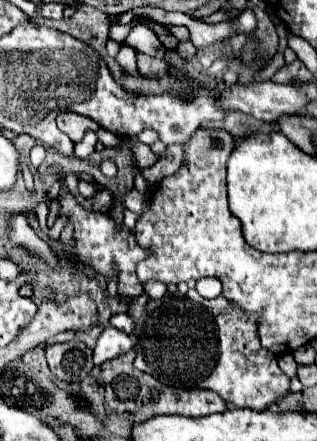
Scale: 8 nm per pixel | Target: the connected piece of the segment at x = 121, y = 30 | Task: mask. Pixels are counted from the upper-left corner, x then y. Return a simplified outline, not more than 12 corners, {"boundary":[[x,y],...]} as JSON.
{"boundary":[[113,23],[109,37],[117,43],[123,43],[133,29],[129,25]]}

